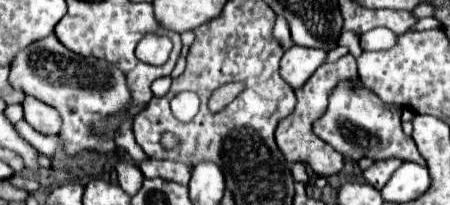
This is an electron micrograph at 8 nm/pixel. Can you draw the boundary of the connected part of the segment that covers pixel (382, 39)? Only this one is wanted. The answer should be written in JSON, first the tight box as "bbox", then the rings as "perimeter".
{"bbox":[360,28,396,50],"perimeter":[[[372,28],[360,38],[362,50],[388,50],[396,44],[396,34],[388,28]]]}

